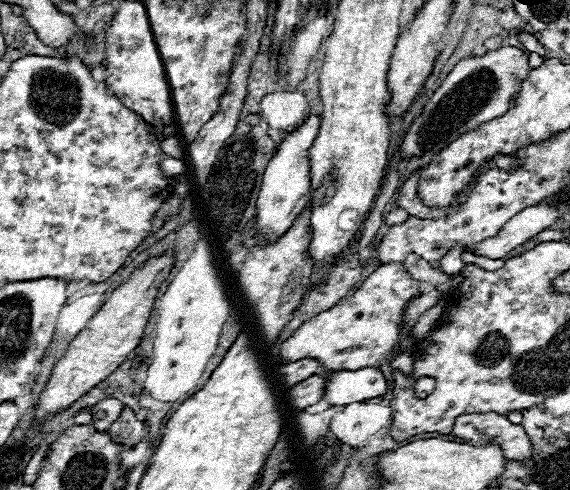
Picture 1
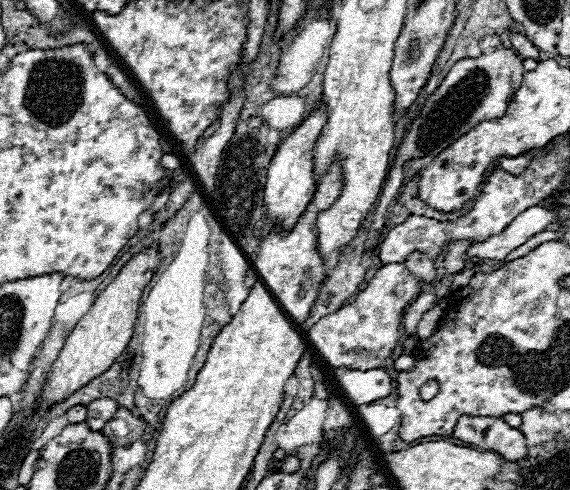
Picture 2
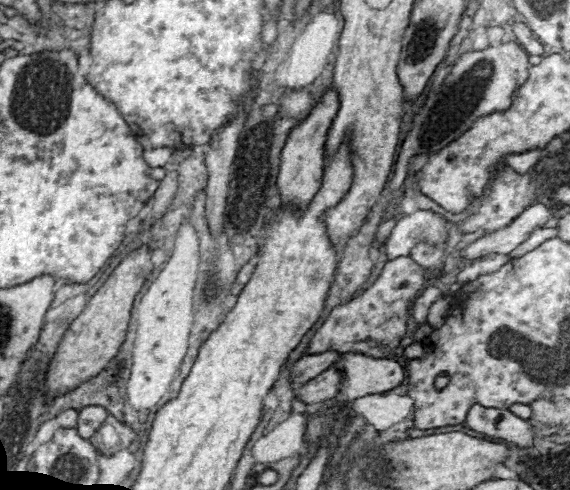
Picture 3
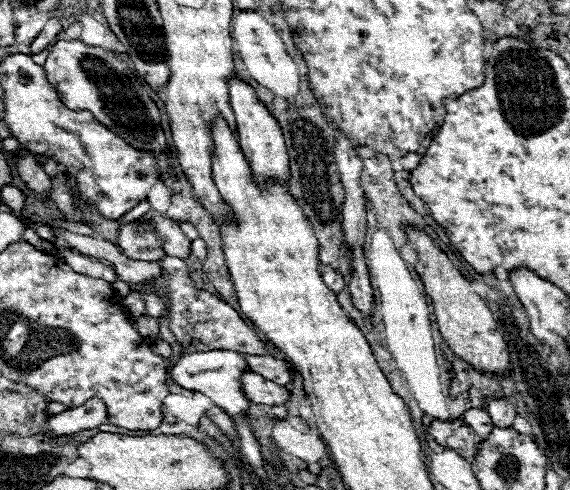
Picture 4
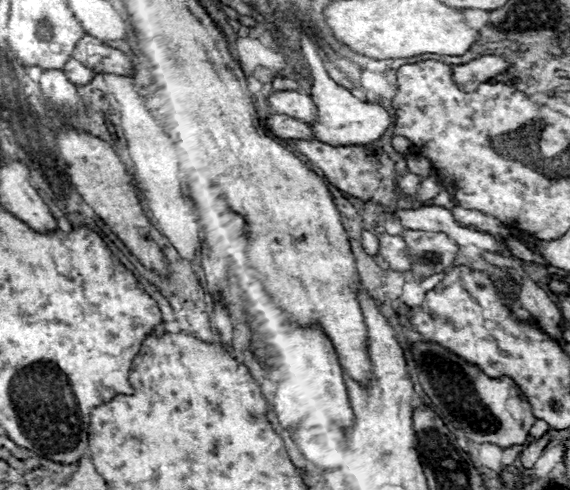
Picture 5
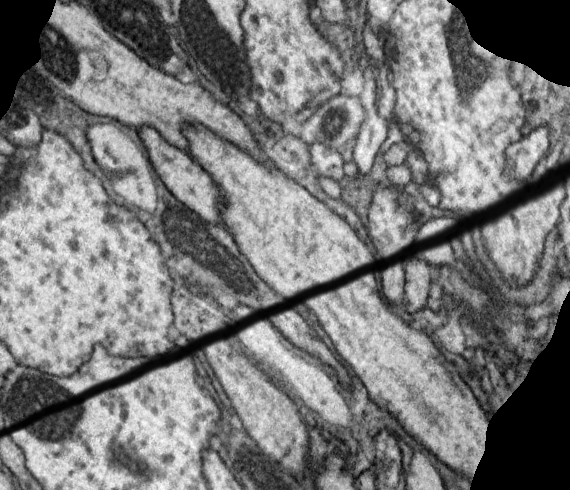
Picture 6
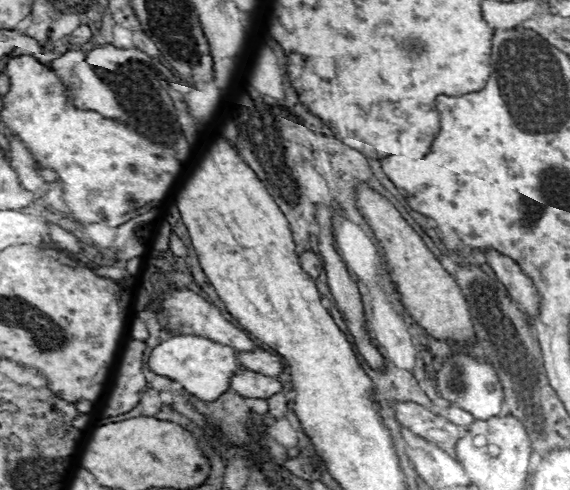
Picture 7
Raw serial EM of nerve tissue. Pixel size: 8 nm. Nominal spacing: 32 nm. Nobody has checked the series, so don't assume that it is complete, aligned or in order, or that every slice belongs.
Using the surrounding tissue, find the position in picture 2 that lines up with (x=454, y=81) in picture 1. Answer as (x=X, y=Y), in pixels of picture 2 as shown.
(x=453, y=84)

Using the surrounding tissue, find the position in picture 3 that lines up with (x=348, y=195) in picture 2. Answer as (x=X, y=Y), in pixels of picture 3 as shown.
(x=355, y=190)

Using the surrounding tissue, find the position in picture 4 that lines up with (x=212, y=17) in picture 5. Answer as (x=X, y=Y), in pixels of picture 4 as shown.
(x=346, y=483)

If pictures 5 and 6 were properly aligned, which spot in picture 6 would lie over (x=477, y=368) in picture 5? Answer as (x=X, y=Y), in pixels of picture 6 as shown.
(x=244, y=32)

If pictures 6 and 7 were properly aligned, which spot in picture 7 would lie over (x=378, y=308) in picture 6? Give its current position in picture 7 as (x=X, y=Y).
(x=289, y=358)

